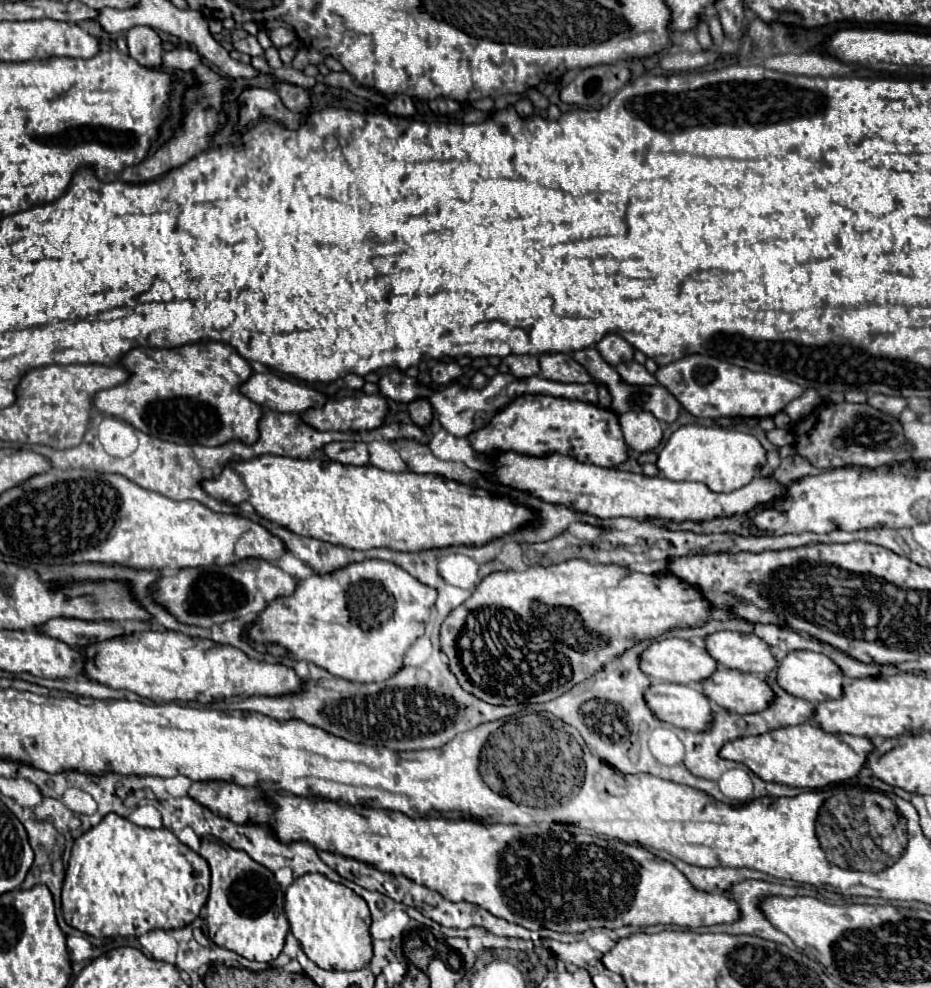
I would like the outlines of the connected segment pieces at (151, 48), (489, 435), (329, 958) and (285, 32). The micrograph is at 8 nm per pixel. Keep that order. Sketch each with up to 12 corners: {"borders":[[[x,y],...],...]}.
{"borders":[[[132,27],[130,57],[142,67],[162,65],[162,39],[152,27]],[[522,395],[470,433],[476,455],[628,457],[612,409]],[[320,873],[292,881],[284,911],[322,969],[372,959],[362,897]],[[286,27],[270,29],[274,47],[292,43],[294,33]]]}

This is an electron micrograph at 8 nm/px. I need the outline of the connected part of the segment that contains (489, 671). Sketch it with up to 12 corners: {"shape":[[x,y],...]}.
{"shape":[[582,559],[486,575],[440,627],[458,685],[544,703],[708,601]]}

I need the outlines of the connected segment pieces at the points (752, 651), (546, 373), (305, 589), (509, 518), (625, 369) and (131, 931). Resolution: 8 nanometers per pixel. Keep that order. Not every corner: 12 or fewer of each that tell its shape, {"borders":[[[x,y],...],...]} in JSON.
{"borders":[[[716,631],[704,649],[716,663],[752,675],[778,665],[752,633]],[[570,355],[540,357],[542,377],[560,383],[590,383],[588,371]],[[366,559],[300,579],[246,629],[330,675],[402,667],[436,591]],[[262,455],[204,479],[350,549],[484,545],[534,513],[440,475]],[[636,361],[616,367],[624,383],[658,385],[656,377]],[[110,813],[74,841],[62,915],[92,937],[190,925],[208,863]]]}

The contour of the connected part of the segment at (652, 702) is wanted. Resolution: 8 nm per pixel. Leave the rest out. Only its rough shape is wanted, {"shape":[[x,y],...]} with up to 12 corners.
{"shape":[[649,677],[644,701],[680,729],[704,731],[710,701],[698,683]]}

